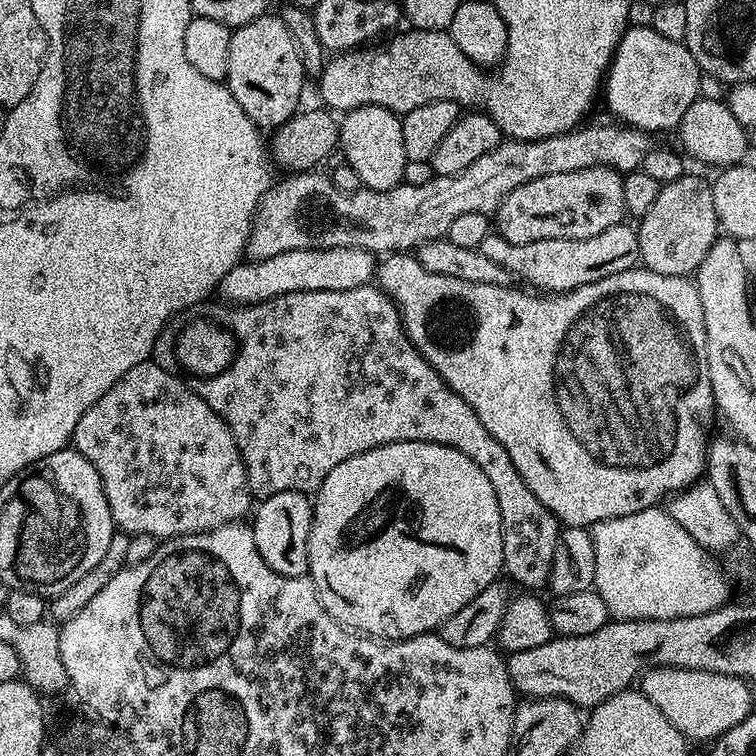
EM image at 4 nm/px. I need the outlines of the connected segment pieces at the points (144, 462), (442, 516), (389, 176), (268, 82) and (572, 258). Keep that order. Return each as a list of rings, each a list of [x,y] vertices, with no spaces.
[[[146,359],[138,366],[134,366],[118,382],[114,382],[114,386],[110,386],[110,390],[106,390],[106,394],[102,394],[102,398],[98,398],[98,402],[94,402],[90,410],[86,410],[86,414],[82,414],[72,435],[71,447],[80,452],[82,458],[92,463],[94,470],[98,470],[102,478],[102,490],[106,494],[106,502],[112,511],[112,523],[119,531],[126,532],[129,536],[150,534],[155,536],[157,541],[163,542],[174,536],[208,532],[211,528],[217,528],[223,524],[243,521],[254,504],[254,497],[248,491],[248,475],[244,469],[242,454],[230,434],[226,421],[218,414],[214,414],[214,410],[210,410],[210,406],[206,406],[206,402],[202,402],[202,398],[198,398],[198,394],[190,390],[190,386],[186,386],[184,380],[162,370],[162,366],[158,366],[151,359]]]
[[[394,442],[378,446],[374,450],[366,450],[362,454],[346,458],[346,462],[338,462],[338,466],[334,466],[334,470],[326,474],[322,486],[314,493],[307,575],[314,582],[321,606],[349,630],[385,642],[431,633],[439,629],[440,624],[450,618],[450,614],[458,614],[458,610],[462,610],[466,602],[478,598],[478,594],[482,594],[486,586],[497,583],[499,576],[496,575],[501,575],[503,567],[500,515],[494,486],[490,486],[486,474],[482,474],[482,470],[478,470],[478,466],[474,466],[474,462],[466,458],[466,454],[458,454],[458,450],[450,446],[430,442]]]
[[[362,106],[343,113],[340,120],[340,149],[358,173],[361,185],[370,190],[390,190],[404,178],[406,146],[402,146],[402,126],[397,113],[382,106]]]
[[[279,15],[259,16],[257,20],[246,22],[233,31],[230,42],[230,70],[226,83],[230,94],[234,94],[234,102],[238,102],[242,110],[246,110],[246,118],[254,121],[261,130],[275,130],[291,116],[296,115],[301,107],[300,95],[304,92],[306,77],[302,58],[298,54],[298,46],[294,46],[294,38],[290,38],[290,30],[286,30]]]
[[[615,224],[610,230],[602,230],[602,234],[594,234],[594,238],[546,238],[525,244],[511,244],[498,234],[490,234],[482,238],[479,249],[490,262],[498,262],[498,266],[505,268],[509,277],[517,276],[543,293],[559,294],[637,267],[640,264],[638,234],[630,224]]]

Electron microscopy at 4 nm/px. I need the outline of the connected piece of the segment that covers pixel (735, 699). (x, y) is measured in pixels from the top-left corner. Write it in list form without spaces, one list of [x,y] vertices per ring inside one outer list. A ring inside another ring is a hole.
[[[649,668],[638,680],[639,691],[654,702],[657,713],[665,716],[689,741],[715,741],[726,730],[738,726],[754,710],[749,681],[739,676],[714,674],[685,668]]]

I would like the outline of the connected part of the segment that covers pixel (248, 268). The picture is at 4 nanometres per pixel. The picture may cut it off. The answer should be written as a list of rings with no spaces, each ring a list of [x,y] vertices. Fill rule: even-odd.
[[[334,246],[333,248],[307,248],[286,250],[286,254],[274,254],[274,258],[241,262],[220,281],[219,291],[229,305],[261,304],[275,296],[294,294],[306,290],[354,290],[364,284],[372,284],[378,260],[375,255],[361,248]]]

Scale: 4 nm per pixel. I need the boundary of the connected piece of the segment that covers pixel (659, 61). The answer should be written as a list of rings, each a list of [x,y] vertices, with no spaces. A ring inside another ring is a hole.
[[[629,27],[618,42],[602,85],[602,100],[608,103],[615,119],[647,134],[673,127],[674,114],[679,117],[701,95],[702,73],[683,42],[670,42],[654,29]]]

